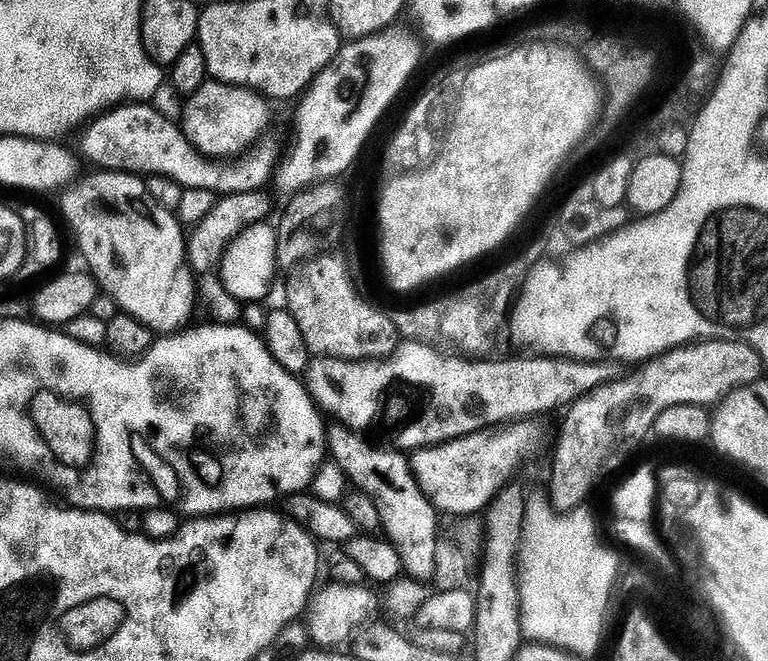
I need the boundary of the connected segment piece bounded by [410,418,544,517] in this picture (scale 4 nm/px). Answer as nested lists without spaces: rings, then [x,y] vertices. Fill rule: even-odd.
[[[532,418],[517,419],[515,422],[502,423],[490,430],[482,430],[469,436],[457,435],[447,442],[425,446],[411,453],[412,473],[416,475],[420,489],[428,495],[428,499],[441,513],[456,512],[457,517],[483,513],[494,499],[513,483],[512,475],[543,446],[544,432],[535,423],[537,421]]]

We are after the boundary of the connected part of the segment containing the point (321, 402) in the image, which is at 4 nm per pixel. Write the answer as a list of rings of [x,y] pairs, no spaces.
[[[322,356],[313,359],[306,371],[306,387],[308,395],[316,401],[316,407],[321,413],[333,416],[337,425],[350,428],[360,434],[360,424],[377,423],[378,417],[372,413],[372,408],[382,408],[382,402],[376,397],[376,392],[388,384],[388,376],[392,376],[392,364],[387,358],[381,360],[335,360],[333,356]]]

